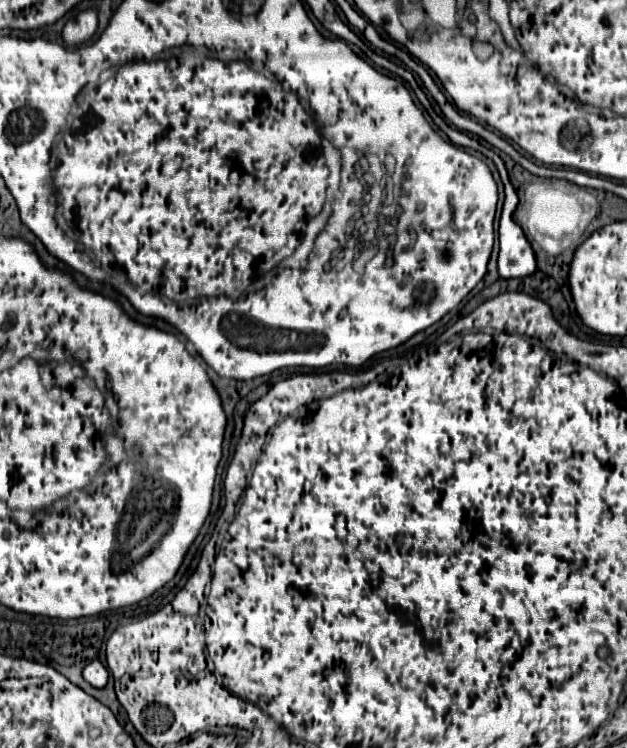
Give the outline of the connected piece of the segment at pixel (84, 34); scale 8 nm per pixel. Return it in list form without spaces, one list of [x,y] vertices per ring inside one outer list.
[[[90,8],[90,10],[84,10],[82,14],[78,14],[76,18],[70,18],[64,26],[64,42],[68,46],[76,46],[84,40],[88,40],[94,32],[96,32],[96,26],[98,26],[98,10]]]

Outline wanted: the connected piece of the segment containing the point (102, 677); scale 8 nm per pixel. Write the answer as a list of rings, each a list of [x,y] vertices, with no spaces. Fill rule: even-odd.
[[[92,660],[86,668],[84,668],[84,680],[88,684],[92,684],[94,688],[104,688],[106,682],[108,682],[108,670],[98,662],[98,660]]]

